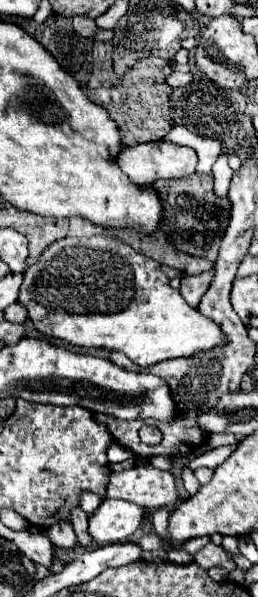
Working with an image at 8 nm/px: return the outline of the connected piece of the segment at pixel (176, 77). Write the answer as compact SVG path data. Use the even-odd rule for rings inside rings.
M174 71L168 79L166 79L166 83L170 83L170 87L184 87L184 85L190 85L194 81L194 75L192 73L180 73L180 71Z

